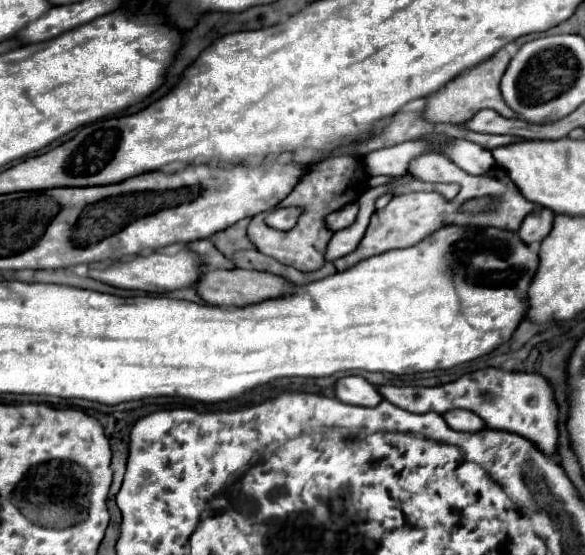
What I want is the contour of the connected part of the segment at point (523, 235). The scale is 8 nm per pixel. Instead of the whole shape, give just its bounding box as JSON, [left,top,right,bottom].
[518,207,554,245]

